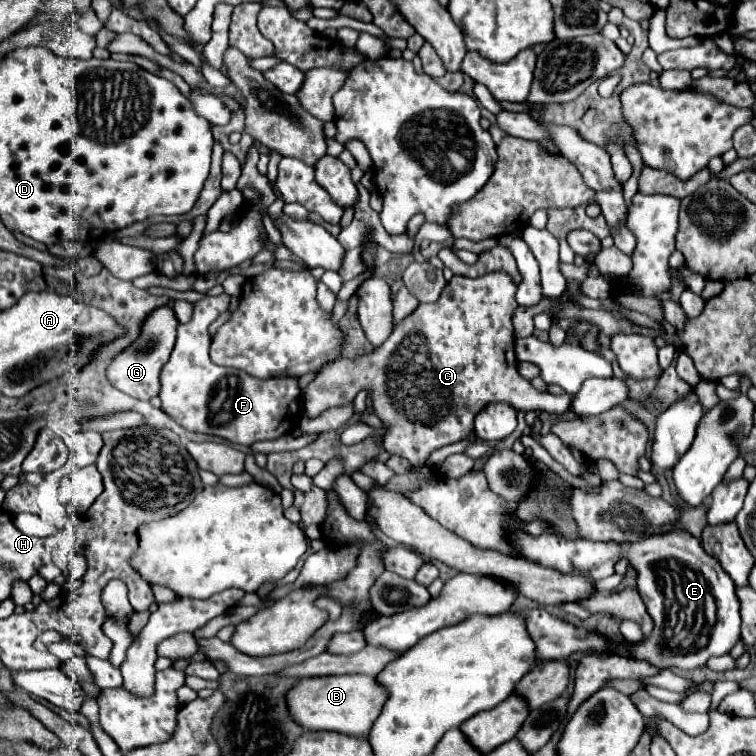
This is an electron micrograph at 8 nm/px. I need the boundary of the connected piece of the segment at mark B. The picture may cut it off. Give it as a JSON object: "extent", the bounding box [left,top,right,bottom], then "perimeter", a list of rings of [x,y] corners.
{"extent":[287,674,389,736],"perimeter":[[[333,674],[303,678],[291,692],[287,692],[291,716],[307,730],[335,730],[353,736],[367,734],[381,714],[383,704],[389,698],[389,692],[367,674]]]}

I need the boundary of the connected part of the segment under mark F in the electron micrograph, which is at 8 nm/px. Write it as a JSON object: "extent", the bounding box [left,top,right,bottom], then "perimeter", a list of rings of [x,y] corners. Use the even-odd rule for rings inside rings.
{"extent":[161,294,301,446],"perimeter":[[[219,294],[215,298],[201,298],[193,304],[193,318],[177,326],[177,342],[169,362],[161,372],[161,410],[177,424],[191,432],[213,434],[235,444],[251,446],[261,440],[275,440],[287,434],[301,414],[301,390],[295,378],[267,378],[255,380],[237,368],[223,368],[209,360],[209,324],[227,310],[231,296]]]}

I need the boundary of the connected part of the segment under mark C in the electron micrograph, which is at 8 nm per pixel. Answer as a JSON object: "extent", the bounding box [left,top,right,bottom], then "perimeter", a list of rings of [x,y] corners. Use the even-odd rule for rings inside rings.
{"extent":[303,272,573,466],"perimeter":[[[489,272],[479,278],[453,276],[437,302],[421,304],[407,320],[403,320],[403,324],[395,326],[391,336],[373,352],[357,358],[339,358],[337,362],[327,364],[327,368],[323,368],[303,390],[303,416],[317,418],[327,408],[351,402],[361,390],[371,392],[373,412],[385,428],[381,438],[383,448],[407,458],[413,466],[423,466],[433,450],[467,440],[469,434],[473,434],[473,418],[489,402],[509,402],[523,412],[543,410],[559,416],[567,414],[573,402],[571,394],[553,396],[549,392],[539,392],[517,372],[511,326],[511,314],[517,308],[515,290],[517,286],[511,284],[511,278],[505,272]]]}

